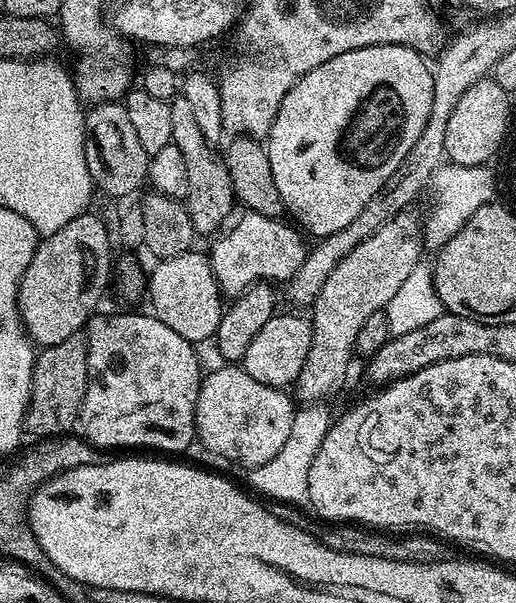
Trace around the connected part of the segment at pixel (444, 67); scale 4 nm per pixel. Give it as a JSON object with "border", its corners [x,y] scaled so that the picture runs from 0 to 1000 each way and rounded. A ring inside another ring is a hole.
{"border":[[[928,36],[907,45],[895,60],[886,61],[870,76],[866,73],[853,85],[855,95],[847,100],[847,113],[843,106],[837,114],[835,189],[828,196],[828,209],[820,209],[820,222],[812,222],[804,242],[797,242],[797,249],[789,249],[789,262],[781,262],[781,269],[773,269],[773,282],[767,289],[738,310],[734,322],[727,322],[727,328],[719,328],[719,335],[711,335],[711,342],[703,342],[703,348],[696,348],[688,368],[665,375],[665,381],[649,381],[649,388],[620,393],[609,403],[614,406],[609,411],[605,406],[593,416],[587,441],[556,468],[564,502],[607,506],[610,494],[618,494],[618,481],[626,481],[626,474],[632,473],[641,448],[649,448],[649,441],[657,441],[657,434],[665,434],[665,428],[672,428],[672,421],[680,421],[680,415],[688,415],[688,408],[696,408],[696,401],[719,395],[719,388],[727,388],[727,381],[734,381],[734,375],[758,368],[758,362],[766,362],[800,342],[793,338],[806,335],[808,323],[822,312],[826,317],[828,307],[864,264],[866,201],[874,196],[874,182],[882,182],[882,169],[890,169],[890,163],[897,163],[897,156],[882,156],[882,153],[890,153],[890,139],[905,141],[905,136],[913,136],[913,129],[919,129],[917,119],[913,119],[913,93],[924,93],[924,73],[944,70],[944,66],[952,70],[948,50],[936,50],[936,53],[921,50],[928,50]]]}

